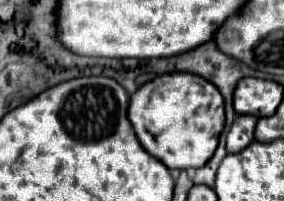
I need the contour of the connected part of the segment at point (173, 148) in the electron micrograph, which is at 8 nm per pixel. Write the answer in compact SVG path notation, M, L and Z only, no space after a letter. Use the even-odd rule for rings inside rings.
M169 73L141 85L129 101L129 121L139 143L169 169L203 167L217 149L225 125L223 97L213 83L193 73Z

